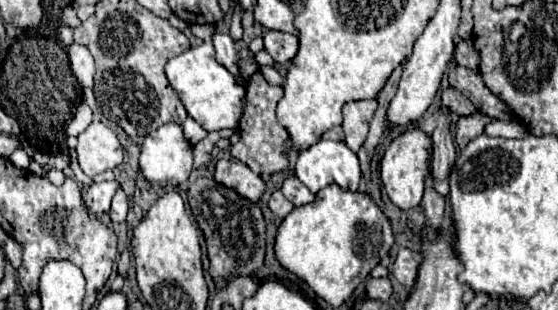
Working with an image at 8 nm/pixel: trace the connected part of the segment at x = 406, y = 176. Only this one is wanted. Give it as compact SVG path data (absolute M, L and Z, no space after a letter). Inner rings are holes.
M413 128L397 136L389 148L385 150L385 156L381 160L381 180L387 190L387 196L391 202L403 210L419 206L423 192L425 192L425 180L429 174L429 160L431 160L431 150L433 150L433 140L427 132L421 128Z

